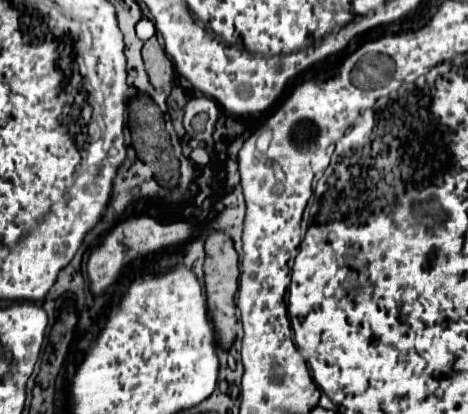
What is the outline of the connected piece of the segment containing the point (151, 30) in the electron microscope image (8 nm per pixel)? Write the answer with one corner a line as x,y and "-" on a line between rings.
143,17
143,19
137,23
137,35
139,35
143,41
151,39
151,37
155,35
155,25
153,25
149,19

